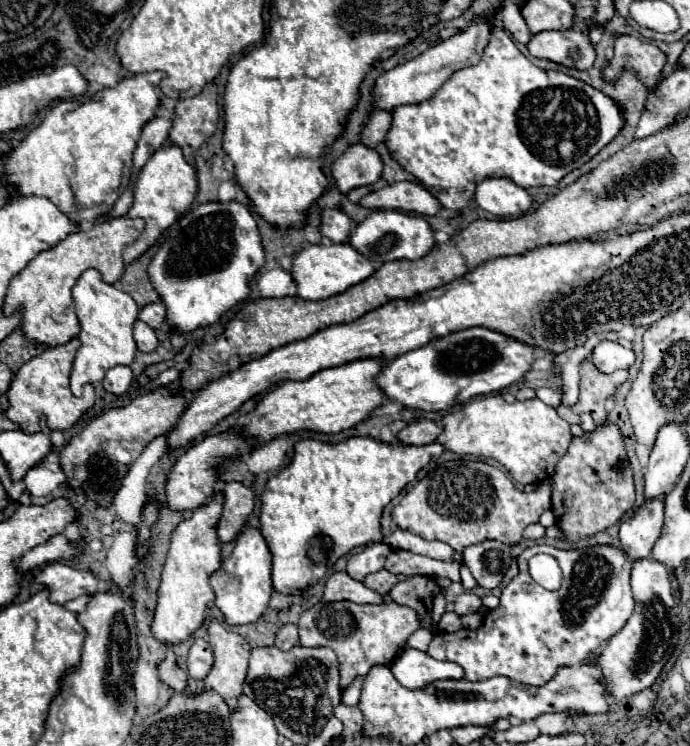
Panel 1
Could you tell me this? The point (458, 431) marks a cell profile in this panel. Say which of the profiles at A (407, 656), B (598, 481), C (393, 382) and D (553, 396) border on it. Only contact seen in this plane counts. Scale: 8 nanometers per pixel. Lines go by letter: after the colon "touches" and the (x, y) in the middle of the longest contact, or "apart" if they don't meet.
A: apart
B: touches (562, 456)
C: touches (474, 397)
D: touches (545, 402)

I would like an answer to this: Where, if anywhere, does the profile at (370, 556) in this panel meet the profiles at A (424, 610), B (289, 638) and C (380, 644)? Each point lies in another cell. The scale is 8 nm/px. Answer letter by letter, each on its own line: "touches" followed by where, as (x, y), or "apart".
A: apart
B: apart
C: apart

